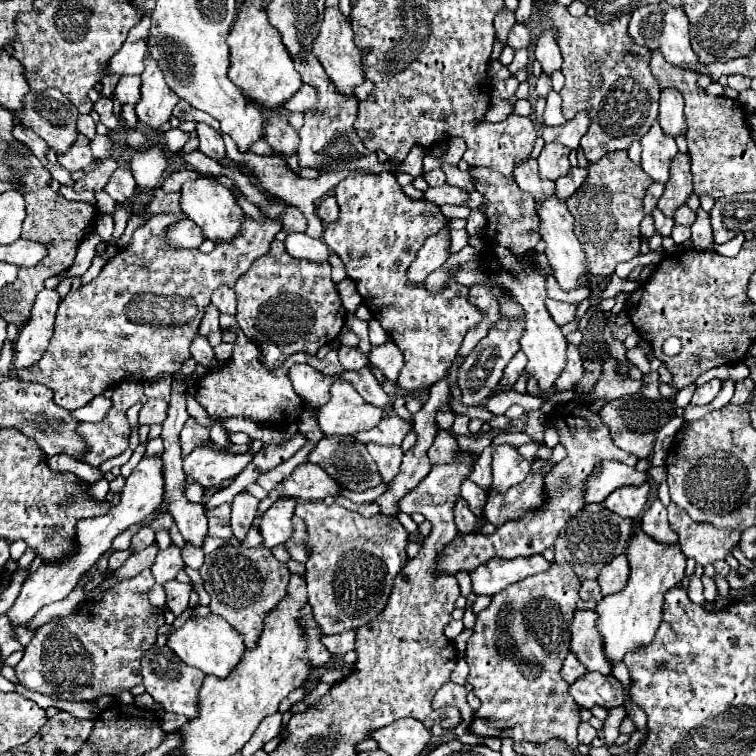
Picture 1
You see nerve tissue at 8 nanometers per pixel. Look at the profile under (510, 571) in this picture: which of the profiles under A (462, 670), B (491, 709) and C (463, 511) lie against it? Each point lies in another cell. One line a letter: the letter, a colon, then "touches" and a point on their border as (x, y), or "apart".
A: apart
B: touches (524, 578)
C: apart

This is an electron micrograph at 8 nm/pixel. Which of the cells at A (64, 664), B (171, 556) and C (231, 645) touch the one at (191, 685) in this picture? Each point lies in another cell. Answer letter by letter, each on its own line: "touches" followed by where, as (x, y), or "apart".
A: touches (140, 662)
B: apart
C: touches (184, 661)

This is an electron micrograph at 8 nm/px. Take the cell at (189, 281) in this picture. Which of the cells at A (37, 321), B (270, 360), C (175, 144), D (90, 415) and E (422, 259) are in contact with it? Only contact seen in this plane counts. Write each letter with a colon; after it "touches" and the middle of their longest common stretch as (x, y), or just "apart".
A: touches (48, 341)
B: touches (253, 262)
C: apart
D: touches (88, 402)
E: apart

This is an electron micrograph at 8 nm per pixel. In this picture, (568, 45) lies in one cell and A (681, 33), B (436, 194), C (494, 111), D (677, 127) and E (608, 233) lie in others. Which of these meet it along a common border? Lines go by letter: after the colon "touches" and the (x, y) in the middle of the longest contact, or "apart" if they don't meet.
A: touches (632, 37)
B: apart
C: apart
D: touches (658, 103)
E: touches (606, 153)

